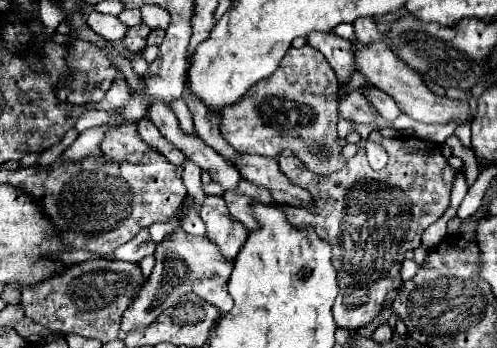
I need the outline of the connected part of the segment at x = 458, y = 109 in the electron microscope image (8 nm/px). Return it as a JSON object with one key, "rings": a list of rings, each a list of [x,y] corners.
{"rings":[[[353,42],[353,44],[355,44],[357,70],[367,76],[369,84],[389,94],[399,104],[399,108],[413,120],[419,120],[425,124],[455,124],[455,126],[465,126],[473,120],[471,106],[465,100],[451,100],[447,96],[433,94],[421,80],[421,74],[417,74],[417,70],[413,70],[411,66],[405,66],[405,62],[401,62],[401,58],[397,58],[387,48],[385,42],[375,42],[369,46],[363,46],[359,42]]]}

